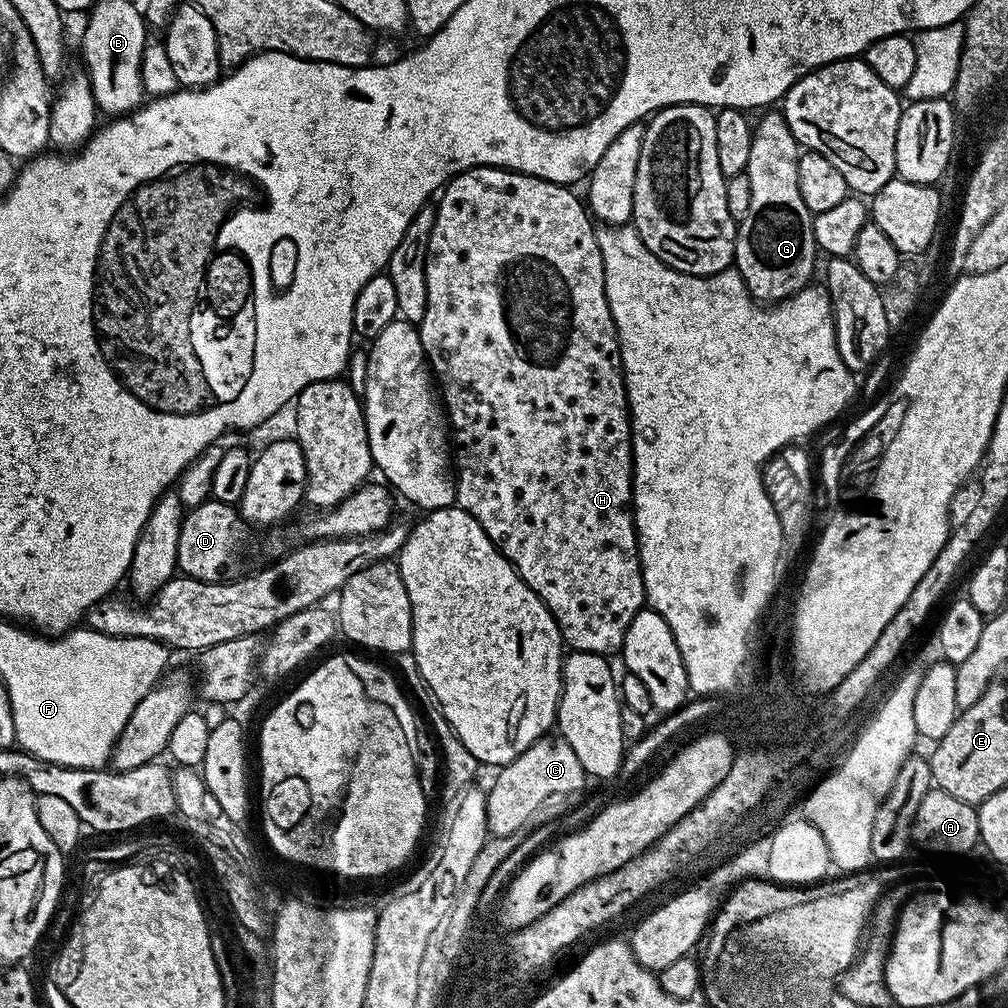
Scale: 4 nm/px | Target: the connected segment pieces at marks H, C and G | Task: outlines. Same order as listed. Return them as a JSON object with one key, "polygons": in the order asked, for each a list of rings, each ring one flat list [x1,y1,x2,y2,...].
{"polygons":[[[468,168,468,169,467,169,467,170,466,170,466,171,465,171,465,172,458,172,458,173,456,173,456,175,455,175,455,176,453,176,453,177,452,177,452,179,451,179,451,180,449,180,449,181,448,181,448,183,447,183,447,184,445,184,445,185,444,185,444,187,443,187,443,189,442,189,442,191,441,191,441,192,440,192,440,193,439,193,439,196,438,196,438,201,439,201,439,200,440,200,440,204,439,204,439,203,437,203,437,204,436,204,436,205,435,205,435,211,436,211,436,217,435,217,435,218,434,218,434,224,433,224,433,230,431,230,431,232,430,232,430,238,429,238,429,244,428,244,428,257,427,257,427,258,425,258,425,274,426,274,426,312,425,312,425,317,424,317,424,318,422,318,422,320,421,320,421,322,420,322,420,324,419,324,419,325,418,325,418,327,419,327,419,330,420,330,420,337,421,337,421,338,422,338,422,346,423,346,423,347,424,347,424,357,426,357,426,358,427,358,427,359,428,359,428,367,429,367,429,369,430,369,430,371,431,371,431,373,432,373,432,375,433,375,433,377,434,377,434,380,435,380,435,383,436,383,436,384,437,384,437,385,438,385,438,392,439,392,439,395,440,395,440,396,441,396,441,397,442,397,442,403,443,403,443,405,444,405,444,407,445,407,445,409,446,409,446,415,447,415,447,418,448,418,448,422,449,422,449,425,450,425,450,432,451,432,451,435,452,435,452,436,453,436,453,437,454,437,454,460,455,460,455,463,456,463,456,464,457,464,457,465,458,465,458,475,457,475,457,476,456,476,456,504,457,504,457,505,458,505,458,507,460,507,460,508,461,508,461,509,462,509,462,510,466,510,466,511,467,511,467,512,468,512,468,513,469,513,469,514,470,514,470,515,471,515,471,516,473,516,473,518,475,518,475,520,476,520,476,521,477,521,477,522,478,522,478,526,482,526,482,530,483,530,483,531,484,531,484,533,485,533,485,534,487,534,487,536,488,536,488,537,489,537,489,538,490,538,490,542,494,542,494,546,495,546,495,547,496,547,496,548,497,548,497,549,498,549,498,550,499,550,499,552,500,552,500,553,502,553,502,554,503,554,503,556,504,556,504,557,506,557,506,559,508,559,508,560,509,560,509,562,511,562,511,564,512,564,512,567,513,567,513,568,515,568,515,570,516,570,516,572,517,572,517,573,518,573,518,574,519,574,519,575,520,575,520,576,521,576,521,577,522,577,522,578,523,578,523,580,524,580,524,581,525,581,525,582,526,582,526,586,530,586,530,590,534,590,534,594,538,594,538,598,539,598,539,599,540,599,540,600,541,600,541,602,543,602,543,603,544,603,544,605,546,605,546,607,547,607,547,608,548,608,548,609,549,609,549,610,550,610,550,614,551,614,551,615,552,615,552,617,553,617,553,618,554,618,554,619,556,619,556,624,557,624,557,626,559,626,559,627,560,627,560,638,561,638,561,640,563,640,563,641,564,641,564,643,565,643,565,645,567,645,567,647,568,647,568,648,569,648,569,649,571,649,571,651,574,651,574,652,593,652,593,653,594,653,594,654,598,654,598,655,599,655,599,656,607,656,607,657,611,657,611,656,612,656,612,655,613,655,613,653,612,653,612,652,616,652,616,653,619,653,619,652,620,652,620,651,621,651,621,649,623,649,623,647,624,647,624,639,625,639,625,638,626,638,626,630,627,630,627,629,628,629,628,627,629,627,629,626,630,626,630,622,634,622,634,614,638,614,638,613,639,613,639,612,640,612,640,609,641,609,641,608,643,608,643,607,645,607,645,604,646,604,646,597,645,597,645,594,644,594,644,579,643,579,643,578,642,578,642,574,641,574,641,573,640,573,640,549,639,549,639,548,637,548,637,546,636,546,636,521,635,521,635,519,634,519,634,513,633,513,633,511,632,511,632,418,631,418,631,416,629,416,629,415,628,415,628,395,627,395,627,394,626,394,626,386,625,386,625,385,624,385,624,367,623,367,623,366,622,366,622,358,621,358,621,357,620,357,620,343,619,343,619,342,618,342,618,334,617,334,617,333,616,333,616,323,615,323,615,322,614,322,614,318,613,318,613,317,612,317,612,315,611,315,611,314,610,314,610,306,609,306,609,305,608,305,608,303,607,303,607,302,606,302,606,290,605,290,605,289,604,289,604,263,603,263,603,262,602,262,602,254,601,254,601,253,600,253,600,247,599,247,599,246,598,246,598,242,597,242,597,241,596,241,596,228,595,228,595,227,594,227,594,220,593,220,593,217,592,217,592,216,591,216,591,215,590,215,590,212,589,212,589,209,588,209,588,208,587,208,587,207,586,207,586,204,585,204,585,201,584,201,584,200,583,200,583,199,581,199,581,197,580,197,580,200,579,200,579,198,578,198,578,197,576,197,576,196,575,196,575,194,574,194,574,193,572,193,572,191,573,191,573,189,572,189,572,188,571,188,571,187,568,187,568,186,565,186,565,185,563,185,563,184,555,184,555,183,554,183,554,182,550,182,550,181,549,181,549,180,543,180,543,179,542,179,542,178,538,178,538,177,537,177,537,176,528,176,528,175,526,175,526,173,525,173,525,172,511,172,511,170,510,170,510,169,509,169,509,168]],[[559,734,541,736,525,752,518,754,514,762,503,765,497,772,500,773,492,789,489,787,486,792,488,831,493,837,514,834,551,793,581,791,586,781,582,762,578,762,578,754,570,750,570,742,566,742]],[[768,110,761,116,764,117,755,121,752,133,750,162,746,173,750,178,750,210,746,210,744,217,738,221,734,267,742,274,754,299,779,302,788,300,813,283,812,271,816,268,818,249,812,225,814,213,808,209,806,202,802,202,802,190,798,190,798,162,802,145,794,138,783,111]]]}

